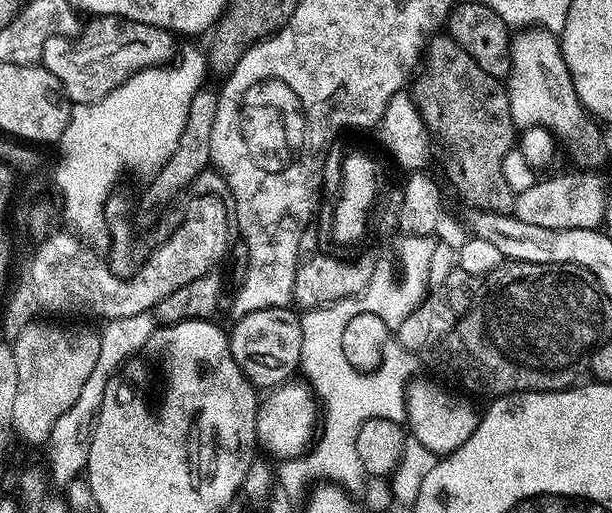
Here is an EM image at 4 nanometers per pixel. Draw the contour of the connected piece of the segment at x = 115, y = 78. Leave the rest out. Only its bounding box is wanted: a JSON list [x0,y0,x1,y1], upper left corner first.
[41,17,176,105]

